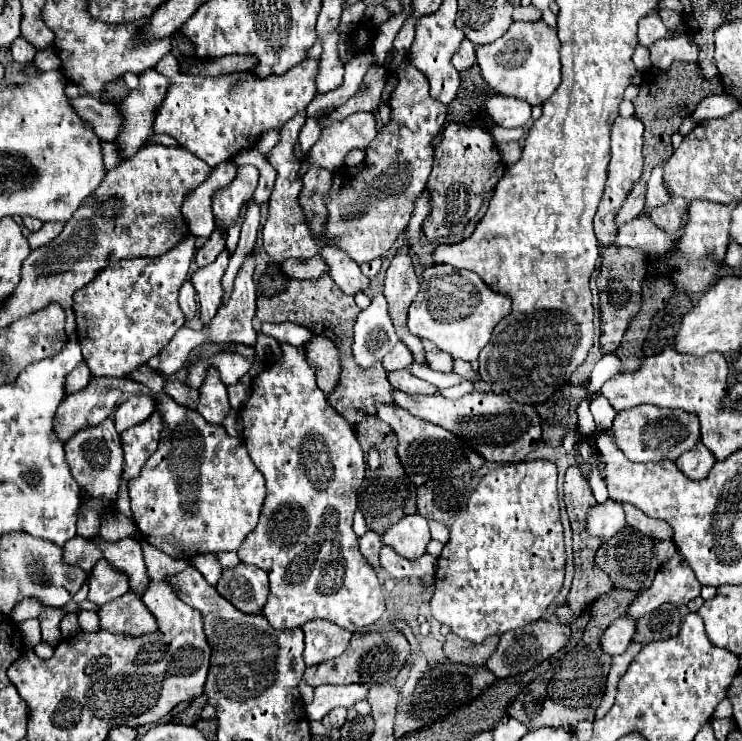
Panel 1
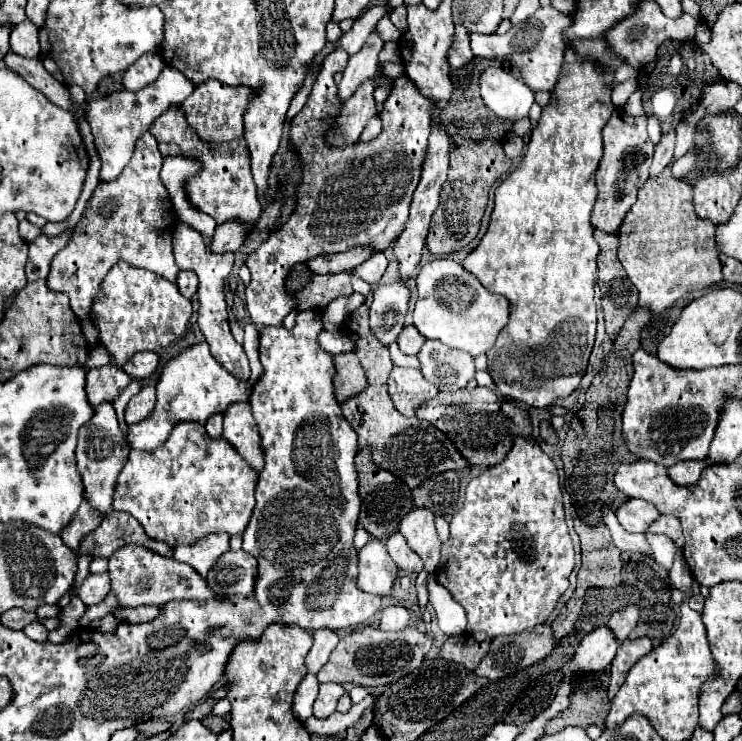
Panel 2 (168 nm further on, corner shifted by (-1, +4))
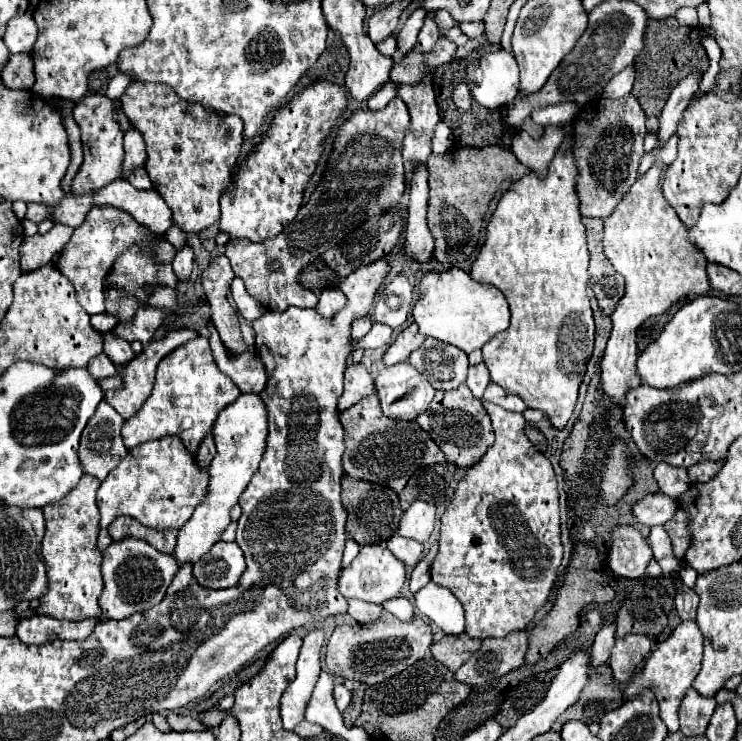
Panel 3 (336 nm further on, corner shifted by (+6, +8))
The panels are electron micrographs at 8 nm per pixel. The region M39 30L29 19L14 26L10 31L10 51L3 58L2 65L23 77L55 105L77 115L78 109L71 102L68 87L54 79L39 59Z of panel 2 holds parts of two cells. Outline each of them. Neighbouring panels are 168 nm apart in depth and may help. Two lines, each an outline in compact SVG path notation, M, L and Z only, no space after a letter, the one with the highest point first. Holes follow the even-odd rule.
M29 19L18 23L10 31L10 51L20 57L39 58L39 30Z
M8 51L2 60L2 65L19 74L58 107L70 111L72 115L77 115L78 109L74 108L71 102L68 87L59 83L46 71L41 59L20 57L13 51Z

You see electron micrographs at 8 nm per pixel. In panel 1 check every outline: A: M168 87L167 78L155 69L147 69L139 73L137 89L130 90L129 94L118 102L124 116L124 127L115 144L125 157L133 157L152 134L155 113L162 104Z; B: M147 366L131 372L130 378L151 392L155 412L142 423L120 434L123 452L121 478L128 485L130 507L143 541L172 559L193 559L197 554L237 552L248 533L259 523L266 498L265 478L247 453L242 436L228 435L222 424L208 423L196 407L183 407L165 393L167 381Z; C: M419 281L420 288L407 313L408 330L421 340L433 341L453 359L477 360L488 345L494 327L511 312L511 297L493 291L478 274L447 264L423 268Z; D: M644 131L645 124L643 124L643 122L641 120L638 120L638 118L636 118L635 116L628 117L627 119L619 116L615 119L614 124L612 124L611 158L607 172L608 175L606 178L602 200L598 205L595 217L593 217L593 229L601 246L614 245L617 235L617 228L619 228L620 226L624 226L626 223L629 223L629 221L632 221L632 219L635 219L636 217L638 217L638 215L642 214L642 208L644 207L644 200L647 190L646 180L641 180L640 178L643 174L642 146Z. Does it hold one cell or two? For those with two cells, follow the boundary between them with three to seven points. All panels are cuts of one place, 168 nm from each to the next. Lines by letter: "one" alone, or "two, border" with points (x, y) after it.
A: one
B: two, border (155, 412), (161, 419), (161, 430), (155, 451), (143, 464), (139, 474), (128, 482)
C: one
D: two, border (640, 180), (633, 185), (616, 212), (613, 223), (617, 227)

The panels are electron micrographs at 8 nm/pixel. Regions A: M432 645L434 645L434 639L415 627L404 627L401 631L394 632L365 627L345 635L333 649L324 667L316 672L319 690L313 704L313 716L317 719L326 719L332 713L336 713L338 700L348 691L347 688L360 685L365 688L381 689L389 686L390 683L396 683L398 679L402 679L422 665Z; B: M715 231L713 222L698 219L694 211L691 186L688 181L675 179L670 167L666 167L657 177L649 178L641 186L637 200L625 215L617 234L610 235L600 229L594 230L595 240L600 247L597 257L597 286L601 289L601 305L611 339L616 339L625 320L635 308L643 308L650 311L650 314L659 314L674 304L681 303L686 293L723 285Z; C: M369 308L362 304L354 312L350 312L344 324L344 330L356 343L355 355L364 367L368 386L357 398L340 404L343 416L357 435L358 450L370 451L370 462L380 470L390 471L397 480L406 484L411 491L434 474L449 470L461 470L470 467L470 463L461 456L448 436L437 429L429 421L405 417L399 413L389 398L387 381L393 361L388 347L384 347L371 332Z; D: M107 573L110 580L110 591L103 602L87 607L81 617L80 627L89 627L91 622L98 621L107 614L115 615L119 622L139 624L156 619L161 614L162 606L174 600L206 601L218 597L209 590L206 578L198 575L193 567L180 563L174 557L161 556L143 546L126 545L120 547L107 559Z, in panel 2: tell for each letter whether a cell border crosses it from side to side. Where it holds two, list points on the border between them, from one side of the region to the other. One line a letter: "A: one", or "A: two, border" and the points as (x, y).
A: two, border (319, 684), (331, 681), (347, 687)
B: two, border (617, 234), (616, 258), (637, 291), (637, 307)
C: one
D: two, border (159, 606), (140, 605), (122, 607), (112, 614)

